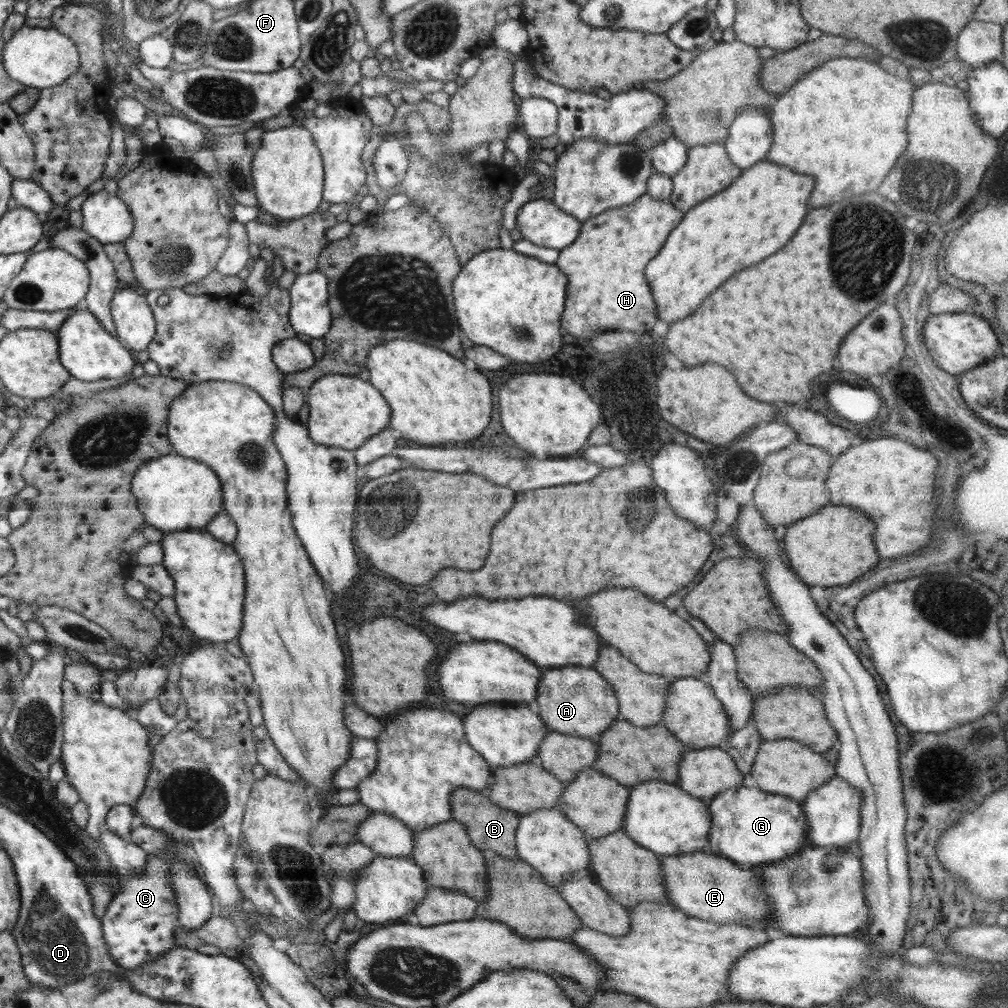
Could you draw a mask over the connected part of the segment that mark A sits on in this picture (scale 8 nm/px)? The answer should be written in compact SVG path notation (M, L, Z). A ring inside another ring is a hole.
M566 666L544 670L537 688L538 713L548 730L597 739L617 720L619 702L611 684L593 667Z

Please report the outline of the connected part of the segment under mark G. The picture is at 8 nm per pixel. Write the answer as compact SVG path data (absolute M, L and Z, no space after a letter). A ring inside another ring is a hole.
M747 783L738 788L729 788L720 794L716 794L716 797L707 801L707 804L711 814L708 850L716 856L730 859L741 867L777 862L777 860L789 858L789 856L810 844L805 835L807 822L802 804L792 801L788 797L764 792L751 783Z

